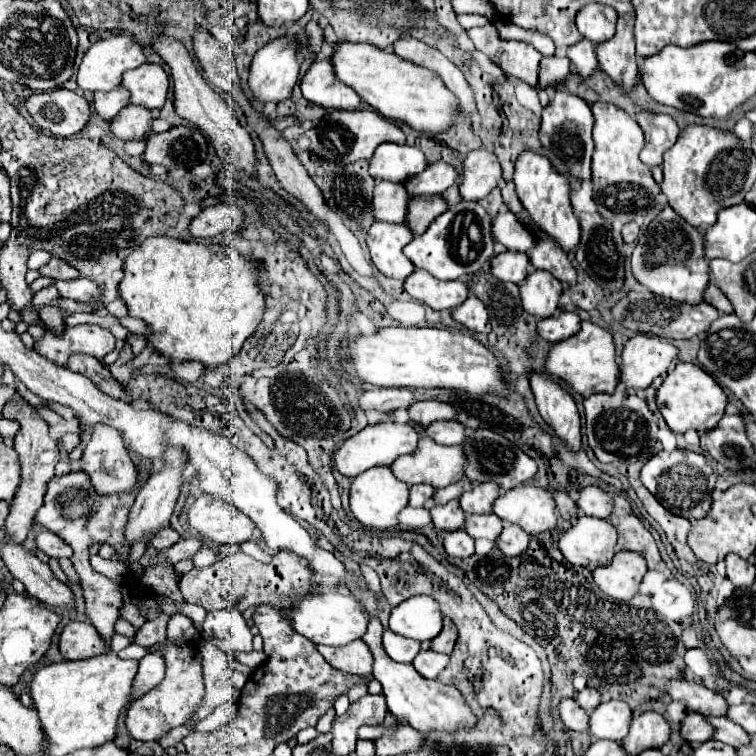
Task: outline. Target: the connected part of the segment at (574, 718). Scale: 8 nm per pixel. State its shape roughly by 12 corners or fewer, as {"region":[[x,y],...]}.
{"region":[[575,700],[559,702],[559,718],[567,730],[587,732],[589,714]]}

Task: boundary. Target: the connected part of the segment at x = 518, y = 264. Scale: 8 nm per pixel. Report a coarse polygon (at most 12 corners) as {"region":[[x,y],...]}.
{"region":[[521,252],[491,258],[491,276],[523,282],[529,258]]}

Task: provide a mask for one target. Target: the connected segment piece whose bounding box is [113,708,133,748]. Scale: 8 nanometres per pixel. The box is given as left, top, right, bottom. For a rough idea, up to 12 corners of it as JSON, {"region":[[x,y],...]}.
{"region":[[127,708],[121,710],[117,722],[117,734],[113,744],[119,748],[129,748],[133,740],[127,734],[125,716]]}

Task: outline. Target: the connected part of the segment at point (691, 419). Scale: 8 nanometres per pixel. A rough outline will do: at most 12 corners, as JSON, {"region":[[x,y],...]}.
{"region":[[679,362],[657,390],[673,432],[707,432],[727,394],[697,364]]}

